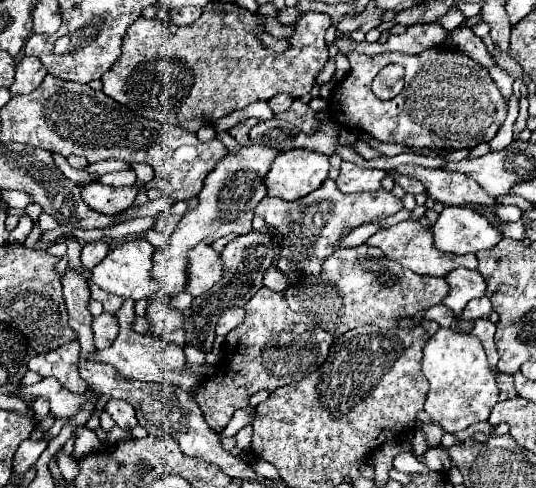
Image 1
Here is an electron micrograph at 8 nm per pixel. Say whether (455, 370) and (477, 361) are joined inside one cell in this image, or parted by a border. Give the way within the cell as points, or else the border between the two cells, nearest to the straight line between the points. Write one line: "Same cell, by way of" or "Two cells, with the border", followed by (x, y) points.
Same cell, by way of (477, 362)

